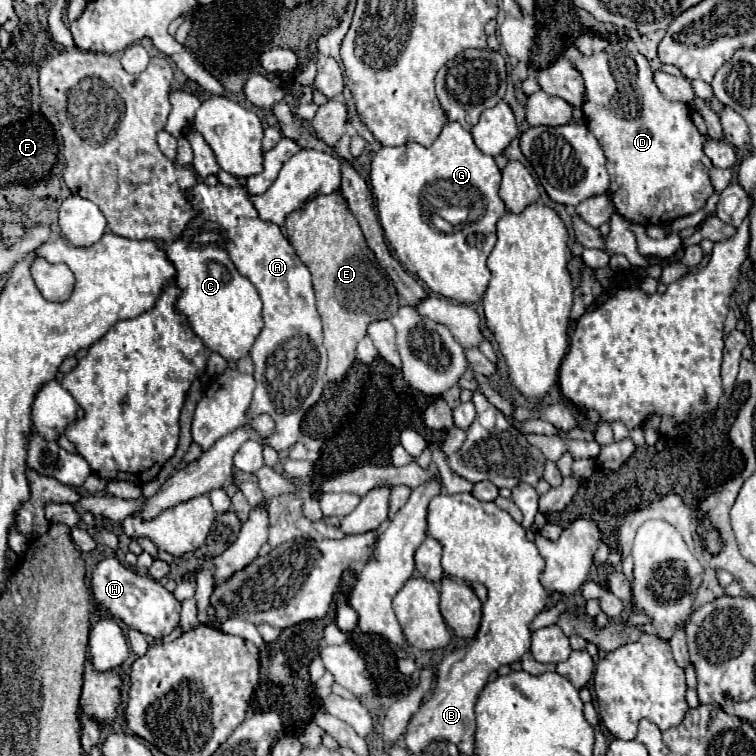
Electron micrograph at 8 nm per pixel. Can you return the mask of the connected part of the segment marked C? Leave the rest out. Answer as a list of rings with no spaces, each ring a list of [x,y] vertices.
[[[174,240],[166,246],[166,252],[178,270],[174,282],[182,290],[176,308],[188,316],[192,330],[212,352],[218,352],[228,362],[238,362],[240,358],[248,356],[256,336],[264,328],[262,300],[254,284],[238,274],[220,244],[190,248],[184,240]]]

